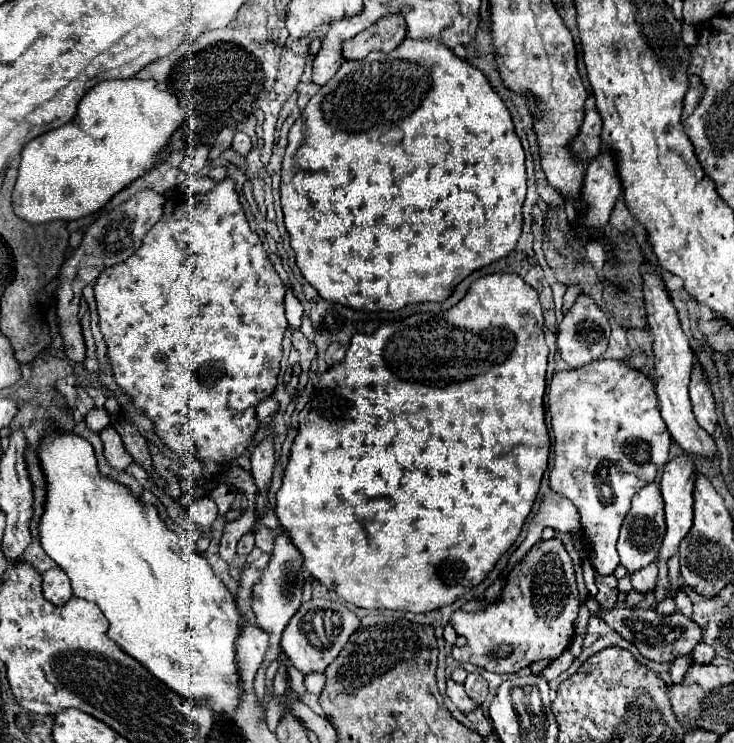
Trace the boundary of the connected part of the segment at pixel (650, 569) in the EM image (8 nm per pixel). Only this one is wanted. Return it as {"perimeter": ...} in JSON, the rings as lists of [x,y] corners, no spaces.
{"perimeter":[[[648,564],[644,568],[640,568],[640,572],[630,574],[632,586],[636,592],[650,592],[656,586],[656,576],[658,576],[658,566],[656,564]]]}

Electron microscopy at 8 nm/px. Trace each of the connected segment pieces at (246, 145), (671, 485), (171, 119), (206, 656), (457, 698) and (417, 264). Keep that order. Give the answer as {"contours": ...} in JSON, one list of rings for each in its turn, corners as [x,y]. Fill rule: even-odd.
{"contours":[[[[236,132],[236,134],[234,134],[234,140],[232,140],[232,150],[236,150],[236,152],[242,154],[242,156],[246,156],[246,154],[252,150],[252,142],[250,142],[248,134]]],[[[678,456],[664,466],[660,490],[666,504],[666,536],[662,540],[658,560],[668,560],[678,552],[680,540],[692,526],[692,490],[694,490],[692,458]]],[[[102,80],[84,94],[84,100],[80,100],[74,126],[64,124],[24,146],[18,180],[12,194],[16,216],[32,224],[44,224],[52,220],[76,220],[100,210],[118,190],[152,168],[158,152],[168,144],[182,120],[184,114],[178,108],[176,96],[166,90],[158,90],[154,80]]],[[[48,434],[42,442],[40,448],[40,462],[42,462],[42,470],[46,474],[46,482],[48,482],[48,498],[46,498],[46,512],[40,520],[40,542],[44,552],[68,574],[68,578],[72,580],[72,588],[74,588],[74,596],[96,602],[100,606],[100,610],[104,612],[104,616],[110,620],[110,630],[108,630],[108,638],[114,640],[124,652],[128,652],[128,656],[132,656],[134,660],[138,660],[140,664],[144,664],[144,668],[148,668],[148,672],[152,672],[152,676],[156,676],[160,682],[164,682],[168,688],[172,688],[172,692],[184,696],[184,698],[192,698],[198,702],[208,704],[208,708],[212,708],[216,714],[222,714],[226,718],[234,718],[236,716],[236,708],[240,706],[240,676],[236,672],[236,640],[240,638],[240,612],[236,608],[236,600],[230,594],[230,590],[222,584],[222,580],[212,572],[210,564],[206,558],[202,558],[198,552],[196,554],[186,554],[180,544],[178,544],[178,536],[166,528],[166,524],[158,518],[158,512],[154,506],[138,502],[138,498],[130,496],[130,492],[104,478],[98,472],[96,466],[96,456],[94,456],[94,448],[92,444],[76,434]]],[[[448,680],[448,698],[452,700],[452,704],[460,710],[460,712],[472,712],[478,706],[472,702],[472,698],[466,694],[464,684],[456,684],[454,680]]],[[[406,38],[392,52],[370,52],[364,60],[346,60],[306,104],[302,118],[298,118],[288,134],[288,146],[282,160],[282,212],[290,234],[290,246],[296,254],[296,264],[308,284],[312,284],[326,302],[342,304],[354,310],[400,310],[406,304],[444,302],[454,286],[474,270],[488,266],[516,248],[522,230],[522,204],[526,198],[526,170],[524,150],[514,132],[508,108],[500,96],[490,88],[484,74],[458,58],[448,46],[438,40]]]]}

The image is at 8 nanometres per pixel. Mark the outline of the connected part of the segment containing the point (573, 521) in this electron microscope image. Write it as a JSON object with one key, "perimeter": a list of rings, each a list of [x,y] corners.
{"perimeter":[[[546,490],[542,494],[540,508],[538,508],[536,516],[532,518],[532,522],[528,524],[528,534],[526,534],[522,544],[510,554],[510,560],[503,569],[501,576],[507,576],[510,570],[522,560],[522,556],[540,540],[542,530],[546,526],[560,530],[560,532],[580,532],[578,510],[574,508],[572,502],[568,502],[564,496],[560,496],[552,490]]]}

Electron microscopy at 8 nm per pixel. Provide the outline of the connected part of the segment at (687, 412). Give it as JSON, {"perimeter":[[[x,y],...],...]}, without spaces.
{"perimeter":[[[646,266],[642,270],[642,278],[644,278],[644,300],[646,300],[646,312],[648,312],[648,324],[654,332],[654,370],[656,370],[656,394],[658,394],[658,402],[660,402],[660,412],[662,418],[668,426],[668,432],[672,434],[674,442],[688,454],[712,460],[716,458],[716,442],[710,434],[706,434],[694,414],[692,414],[692,406],[690,406],[690,396],[688,396],[688,384],[690,384],[690,372],[692,372],[692,360],[694,360],[694,352],[690,348],[690,342],[686,338],[686,334],[682,332],[682,324],[678,320],[676,308],[672,306],[668,292],[662,284],[662,278],[658,272],[654,272],[650,266]]]}

